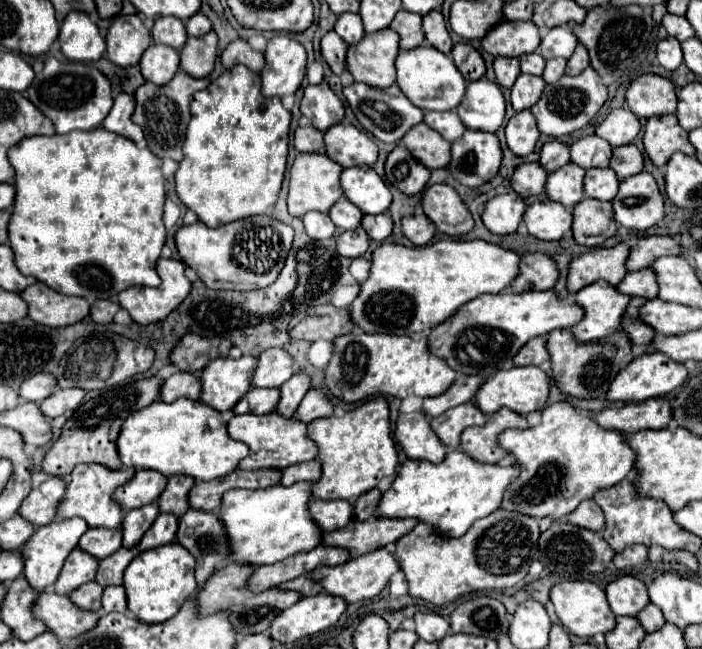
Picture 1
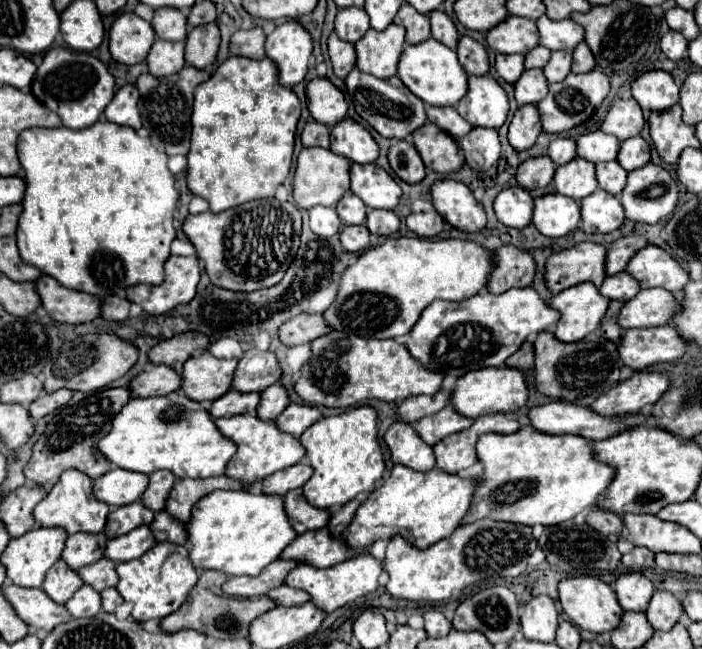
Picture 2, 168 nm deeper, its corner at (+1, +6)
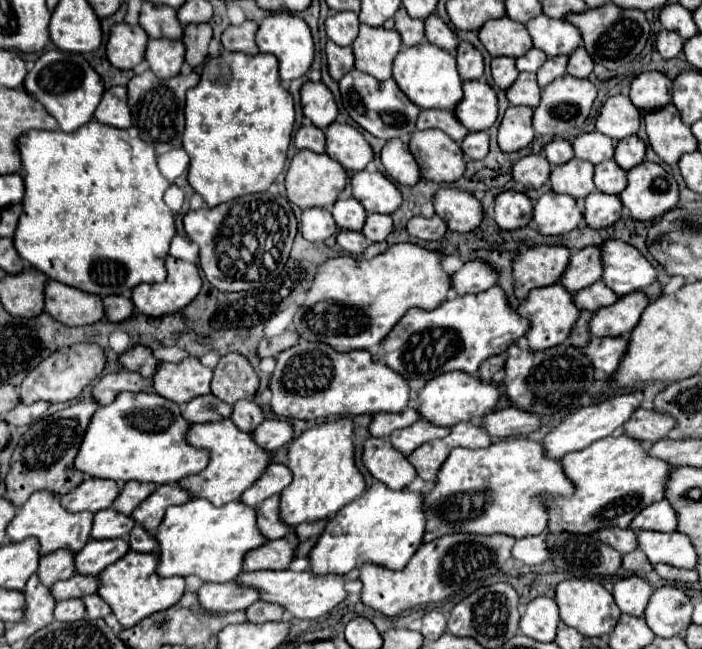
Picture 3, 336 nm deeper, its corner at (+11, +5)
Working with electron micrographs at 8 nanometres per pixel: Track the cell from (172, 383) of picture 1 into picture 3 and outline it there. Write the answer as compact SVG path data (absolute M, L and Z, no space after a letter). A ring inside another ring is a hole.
M118 370L114 374L106 374L102 376L96 386L92 388L92 400L98 402L100 406L112 402L116 398L116 394L130 390L130 392L142 392L146 386L150 386L150 380L142 378L136 372L126 372L126 370Z

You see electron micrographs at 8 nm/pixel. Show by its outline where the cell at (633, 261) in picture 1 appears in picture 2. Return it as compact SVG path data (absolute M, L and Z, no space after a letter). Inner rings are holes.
M630 235L630 237L620 237L616 239L610 249L608 249L608 255L606 255L606 275L616 275L620 271L626 269L628 261L632 259L632 255L646 247L648 245L648 239L644 237L638 237L638 235Z

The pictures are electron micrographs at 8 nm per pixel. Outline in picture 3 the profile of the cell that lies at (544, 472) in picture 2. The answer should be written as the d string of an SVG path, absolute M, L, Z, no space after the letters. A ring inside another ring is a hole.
M510 438L478 450L456 448L440 468L434 488L422 494L426 514L422 542L432 542L454 532L506 534L512 538L540 534L548 524L546 506L536 498L540 492L572 494L572 482L566 478L560 460L548 458L540 442Z

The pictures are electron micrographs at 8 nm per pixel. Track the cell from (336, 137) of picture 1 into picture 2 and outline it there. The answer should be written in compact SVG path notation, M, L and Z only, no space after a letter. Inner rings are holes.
M354 119L338 121L330 131L330 151L338 153L352 163L374 163L378 145L374 137Z

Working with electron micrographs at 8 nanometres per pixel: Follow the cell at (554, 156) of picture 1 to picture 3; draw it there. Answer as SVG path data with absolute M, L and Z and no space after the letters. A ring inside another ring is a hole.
M554 138L552 142L548 142L544 152L546 152L546 158L552 164L552 168L560 166L560 164L566 164L566 162L570 162L574 158L572 144L568 140L564 140L564 138Z

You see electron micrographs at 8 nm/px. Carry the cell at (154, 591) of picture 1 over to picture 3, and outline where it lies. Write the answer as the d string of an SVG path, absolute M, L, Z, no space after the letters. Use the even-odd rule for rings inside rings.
M130 550L124 558L110 564L106 570L102 570L102 574L96 576L96 580L98 580L96 594L100 598L104 598L104 602L108 602L108 606L112 608L112 612L116 614L118 622L124 628L138 624L142 618L146 618L154 612L174 606L184 594L184 578L178 578L178 576L160 578L156 574L156 562L158 562L156 554L142 554L142 552Z

